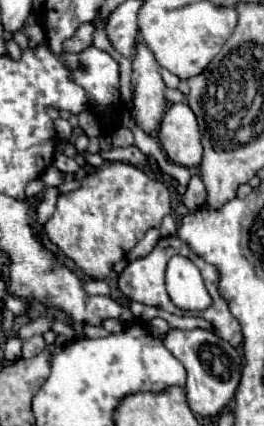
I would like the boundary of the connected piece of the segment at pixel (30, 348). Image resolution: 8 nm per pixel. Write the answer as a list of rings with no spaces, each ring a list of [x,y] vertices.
[[[32,336],[32,338],[28,338],[26,342],[24,342],[24,346],[22,346],[22,356],[24,358],[34,358],[34,356],[38,356],[42,350],[44,350],[44,338],[42,336]]]

